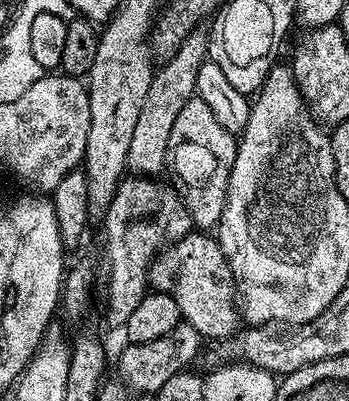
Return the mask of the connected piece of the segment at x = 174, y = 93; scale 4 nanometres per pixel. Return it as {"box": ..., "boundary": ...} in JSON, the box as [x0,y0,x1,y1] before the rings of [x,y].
{"box":[128,26,209,178],"boundary":[[[198,26],[175,50],[173,56],[164,61],[165,64],[156,69],[151,87],[147,89],[147,98],[143,98],[143,110],[135,121],[135,130],[131,133],[129,147],[128,171],[140,174],[145,178],[153,178],[156,172],[165,172],[167,165],[167,142],[171,138],[171,126],[175,126],[175,118],[179,118],[179,110],[188,100],[194,99],[197,90],[199,66],[203,66],[209,55],[209,32]]]}

